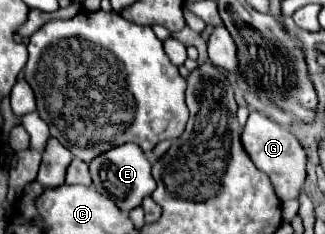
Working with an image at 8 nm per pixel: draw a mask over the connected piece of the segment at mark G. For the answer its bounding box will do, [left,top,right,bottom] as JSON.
[241,112,307,202]

